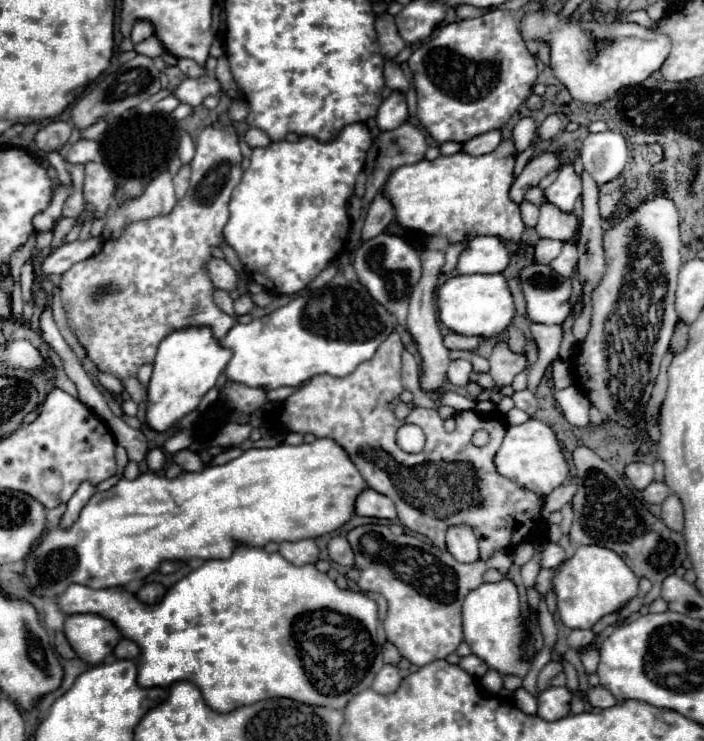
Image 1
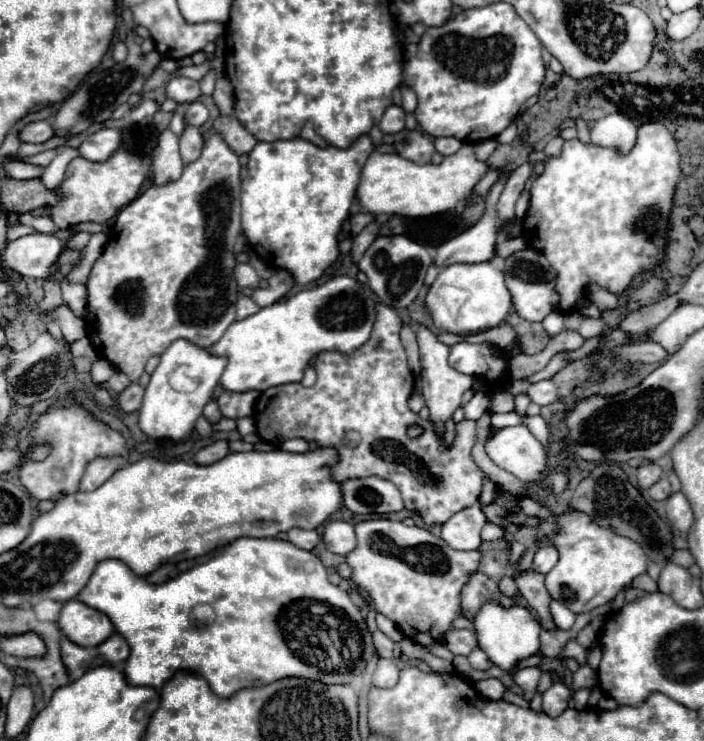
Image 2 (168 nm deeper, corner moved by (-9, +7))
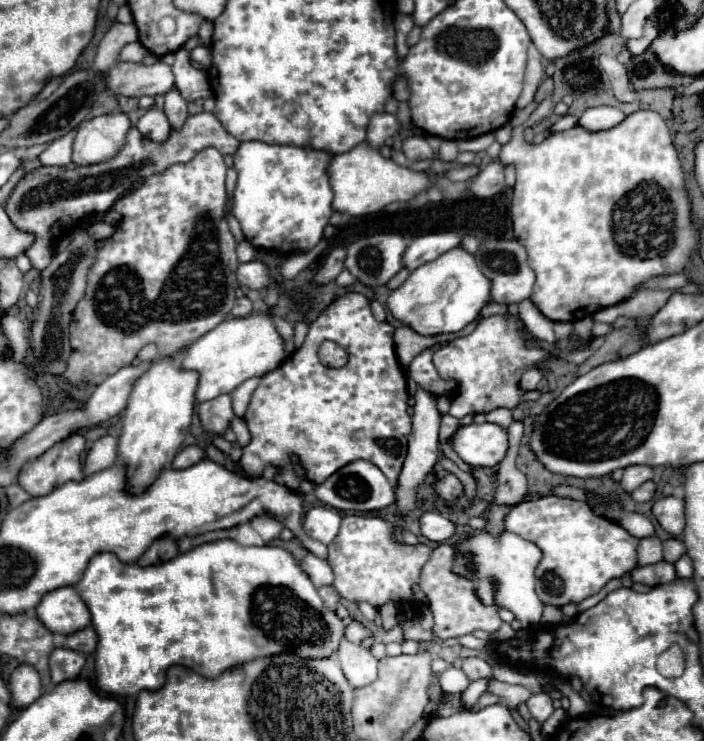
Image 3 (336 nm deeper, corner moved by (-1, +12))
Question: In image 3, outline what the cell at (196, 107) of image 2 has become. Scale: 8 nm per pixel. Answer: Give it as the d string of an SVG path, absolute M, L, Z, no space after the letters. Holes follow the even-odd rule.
M183 48L175 52L173 74L175 74L175 86L179 88L185 100L211 96L211 84L207 74L189 62L189 52Z

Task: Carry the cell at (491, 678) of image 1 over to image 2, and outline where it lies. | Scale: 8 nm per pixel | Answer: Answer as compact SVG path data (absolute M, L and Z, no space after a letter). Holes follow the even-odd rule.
M483 679L479 683L475 683L475 689L487 697L487 699L501 699L503 693L505 693L505 685L499 681L499 679Z

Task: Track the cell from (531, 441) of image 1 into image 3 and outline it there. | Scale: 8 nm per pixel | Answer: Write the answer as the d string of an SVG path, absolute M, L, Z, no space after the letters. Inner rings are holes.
M489 422L457 428L451 434L449 444L463 462L481 468L497 466L505 458L509 446L507 430Z

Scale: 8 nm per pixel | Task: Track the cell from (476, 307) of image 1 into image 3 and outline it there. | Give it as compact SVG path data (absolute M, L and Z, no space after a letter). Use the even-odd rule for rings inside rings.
M451 248L433 262L413 270L409 278L389 294L387 308L395 320L423 336L459 332L477 318L489 298L491 282L479 270L475 258L463 248Z

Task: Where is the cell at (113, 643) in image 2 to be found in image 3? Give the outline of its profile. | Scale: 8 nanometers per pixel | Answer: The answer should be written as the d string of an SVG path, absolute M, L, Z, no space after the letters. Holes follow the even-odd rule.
M87 626L87 628L83 628L83 630L75 632L75 634L69 634L63 646L69 648L69 650L75 650L75 652L89 654L97 646L97 634L95 634L95 630L91 626Z

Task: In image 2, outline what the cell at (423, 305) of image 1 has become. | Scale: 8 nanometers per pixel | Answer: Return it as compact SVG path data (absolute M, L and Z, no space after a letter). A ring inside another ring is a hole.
M417 325L417 341L419 341L419 351L421 351L421 365L423 365L423 373L421 373L421 387L423 387L423 397L425 403L429 407L429 417L433 419L433 423L437 425L439 431L443 431L445 421L453 417L455 409L461 405L461 397L467 389L473 387L473 383L477 381L473 375L463 375L455 369L451 369L449 365L449 353L451 347L441 343L437 339L437 335L427 327L427 325Z

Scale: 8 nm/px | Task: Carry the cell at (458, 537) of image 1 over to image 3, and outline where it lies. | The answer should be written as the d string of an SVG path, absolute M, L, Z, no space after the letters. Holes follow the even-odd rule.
M423 512L419 518L419 528L421 536L437 544L447 542L455 534L455 524L437 512Z

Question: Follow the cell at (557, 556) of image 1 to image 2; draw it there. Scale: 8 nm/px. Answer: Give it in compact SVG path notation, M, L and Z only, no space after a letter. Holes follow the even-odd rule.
M553 545L541 547L541 549L535 553L533 569L539 571L539 573L549 573L549 571L553 569L553 565L557 563L557 559L559 559L559 551L557 551Z

